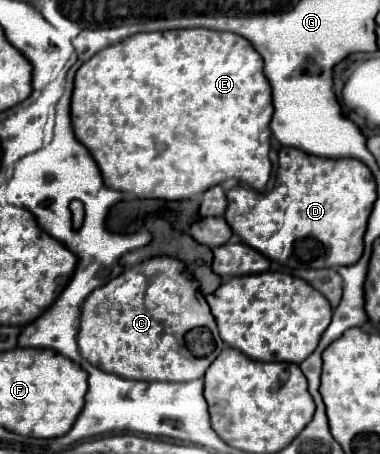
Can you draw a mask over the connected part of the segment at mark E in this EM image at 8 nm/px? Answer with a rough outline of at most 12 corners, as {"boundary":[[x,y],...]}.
{"boundary":[[136,33],[74,79],[106,187],[270,179],[270,83],[236,33]]}

